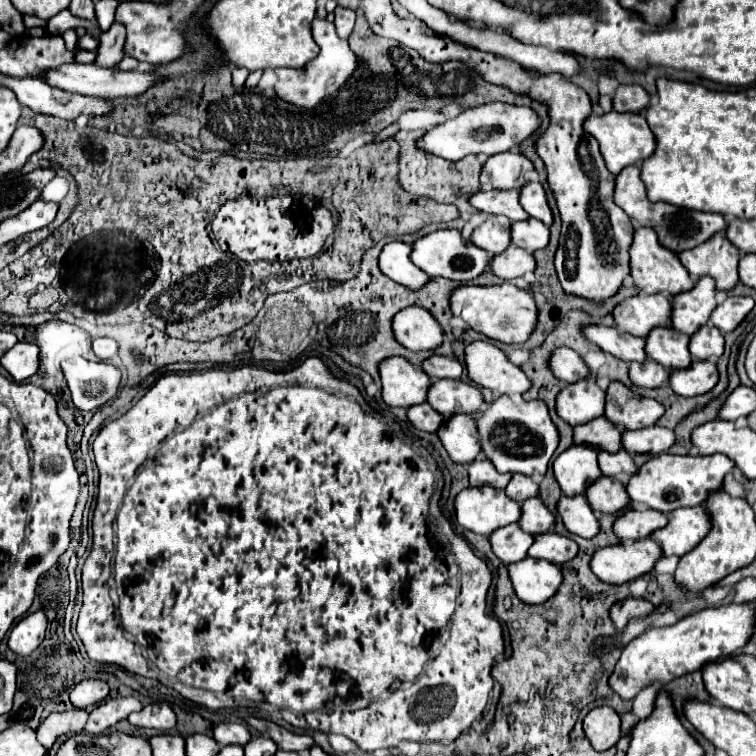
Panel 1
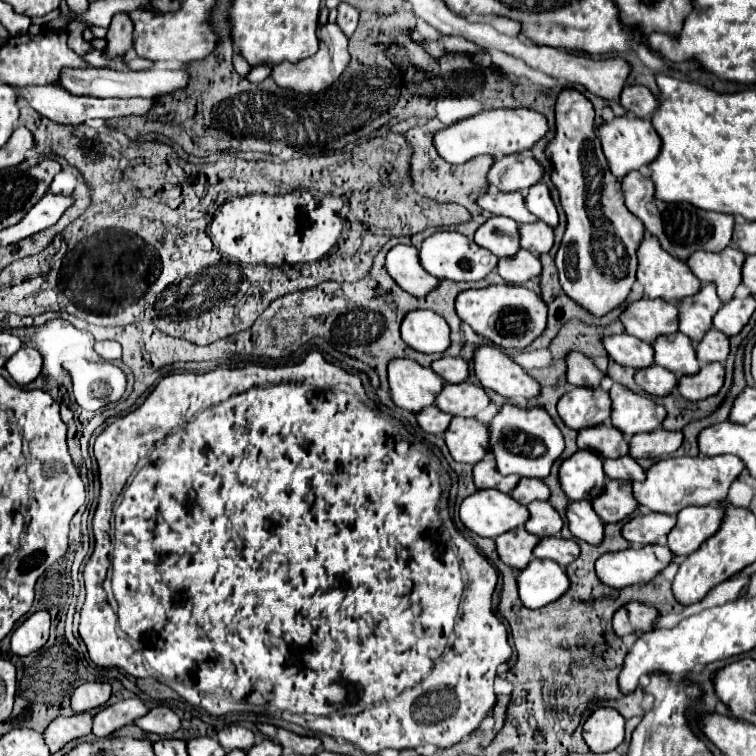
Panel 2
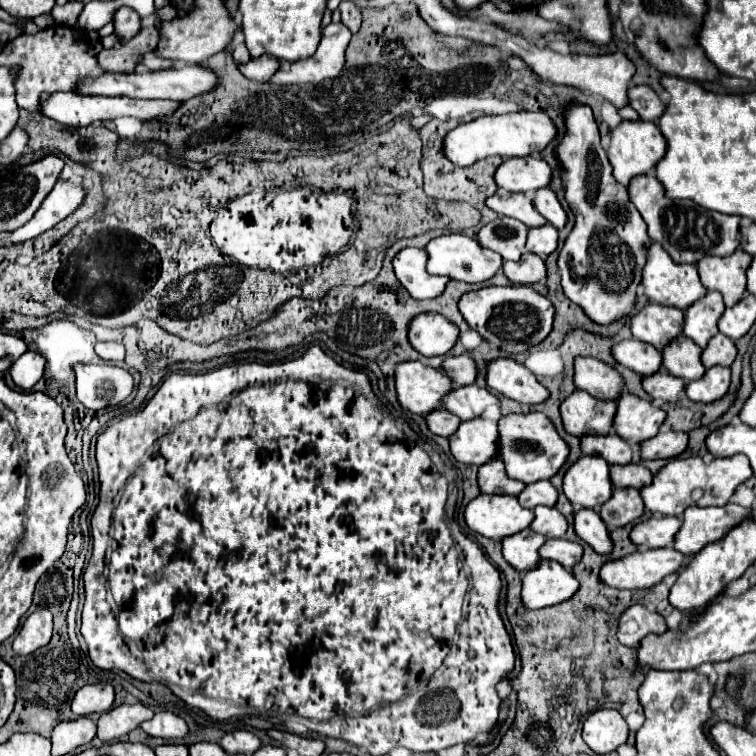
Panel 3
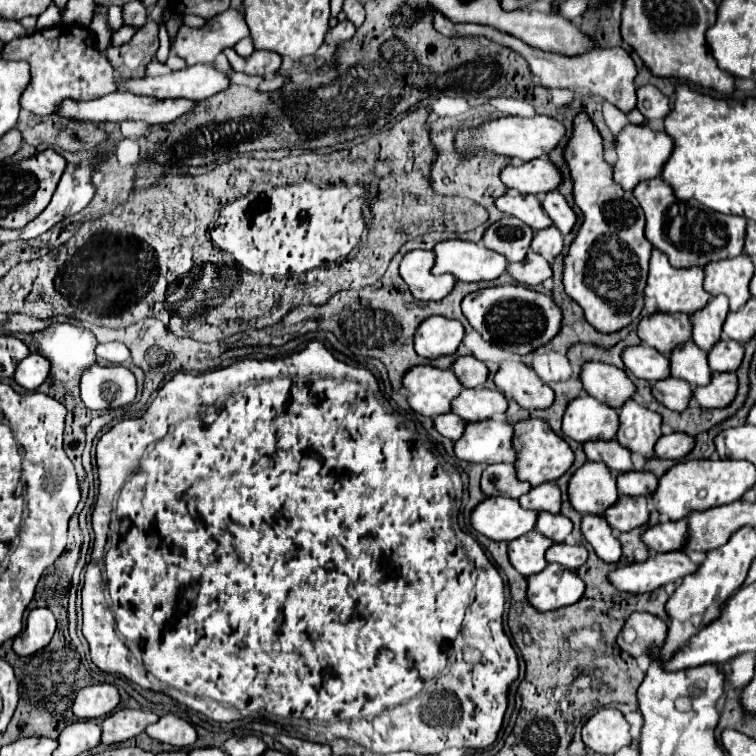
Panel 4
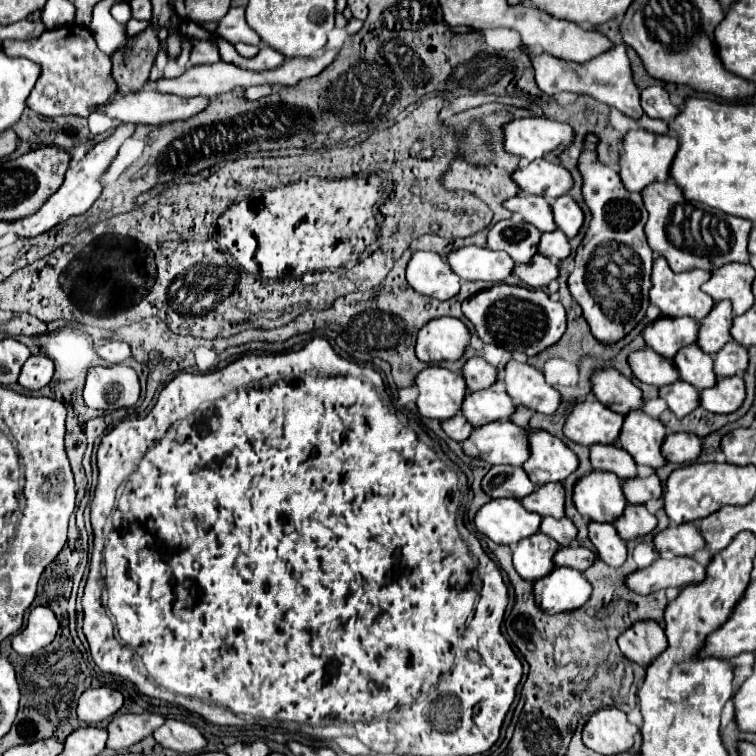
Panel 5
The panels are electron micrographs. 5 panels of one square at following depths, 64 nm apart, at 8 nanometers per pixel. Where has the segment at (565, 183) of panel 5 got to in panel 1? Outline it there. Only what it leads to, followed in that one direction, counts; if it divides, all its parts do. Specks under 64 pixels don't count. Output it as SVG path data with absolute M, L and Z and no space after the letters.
M504 152L490 156L482 168L482 190L520 190L526 184L524 174L534 170L534 164L520 152Z

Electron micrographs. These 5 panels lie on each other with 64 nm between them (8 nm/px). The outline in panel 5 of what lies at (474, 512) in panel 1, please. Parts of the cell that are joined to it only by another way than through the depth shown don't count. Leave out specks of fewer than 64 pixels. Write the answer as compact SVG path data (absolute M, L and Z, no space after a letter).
M490 500L476 514L476 528L496 544L516 544L540 530L542 516L528 512L520 500Z

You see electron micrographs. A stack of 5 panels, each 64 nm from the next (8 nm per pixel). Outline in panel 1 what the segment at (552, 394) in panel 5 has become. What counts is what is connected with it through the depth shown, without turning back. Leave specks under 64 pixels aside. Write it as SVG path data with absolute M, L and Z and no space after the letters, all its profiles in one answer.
M472 342L466 348L466 368L474 384L498 394L524 394L532 388L528 376L492 342Z

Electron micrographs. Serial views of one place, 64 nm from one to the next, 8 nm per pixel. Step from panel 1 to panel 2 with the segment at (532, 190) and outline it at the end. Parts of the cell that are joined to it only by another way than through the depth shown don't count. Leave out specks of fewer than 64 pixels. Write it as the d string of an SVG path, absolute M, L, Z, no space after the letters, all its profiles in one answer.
M536 184L528 190L526 206L532 214L536 214L548 226L552 228L558 226L558 210L556 210L556 204L552 202L552 196L546 184Z

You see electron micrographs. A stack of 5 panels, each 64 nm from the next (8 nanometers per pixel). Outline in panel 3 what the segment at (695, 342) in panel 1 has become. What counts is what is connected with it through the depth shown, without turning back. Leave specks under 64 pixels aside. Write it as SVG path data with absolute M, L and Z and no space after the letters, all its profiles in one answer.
M716 334L708 342L708 348L704 348L702 360L704 360L706 368L712 368L712 366L732 366L736 354L738 354L736 344L728 336Z

